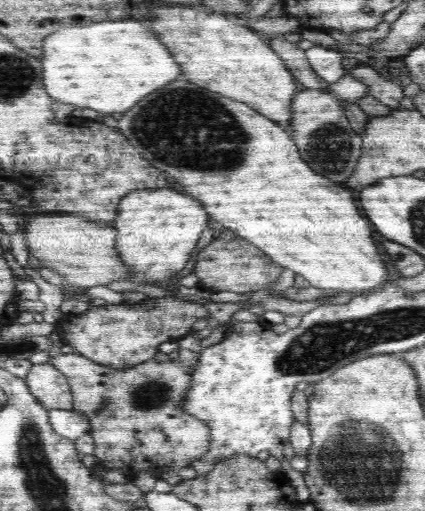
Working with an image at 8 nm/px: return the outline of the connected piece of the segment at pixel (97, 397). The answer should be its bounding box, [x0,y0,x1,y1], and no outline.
[49,352,211,478]

